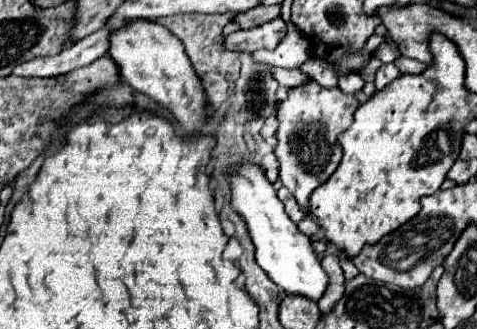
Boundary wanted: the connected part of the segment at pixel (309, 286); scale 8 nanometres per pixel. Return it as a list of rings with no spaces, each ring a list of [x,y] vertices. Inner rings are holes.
[[[245,163],[237,169],[237,173],[231,177],[231,207],[245,219],[255,245],[255,259],[269,279],[285,293],[319,301],[327,291],[329,275],[323,271],[321,259],[311,247],[311,239],[289,221],[287,213],[283,211],[283,203],[277,199],[277,193],[267,181],[263,169],[251,163]]]

